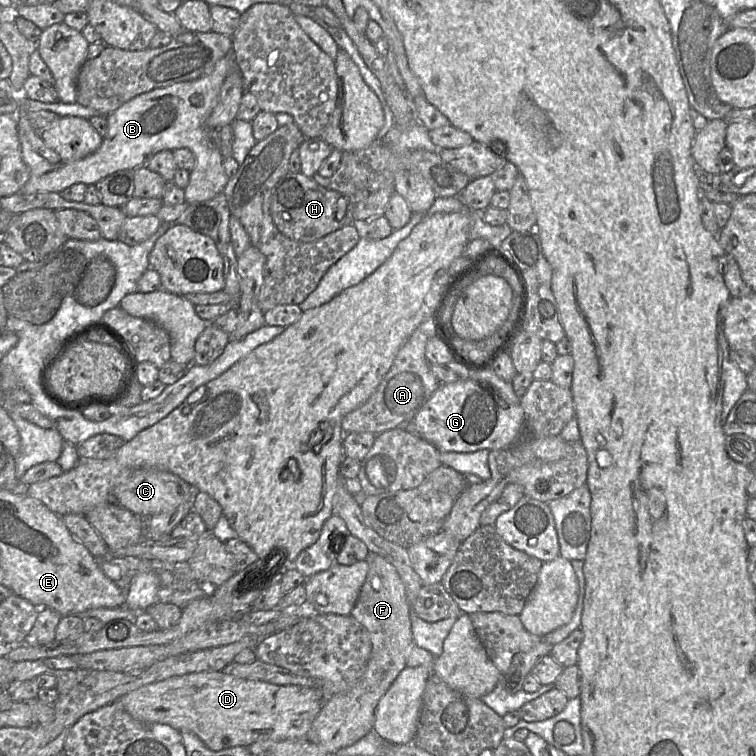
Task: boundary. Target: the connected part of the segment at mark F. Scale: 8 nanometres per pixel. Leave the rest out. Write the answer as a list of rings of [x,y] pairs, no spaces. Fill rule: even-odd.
[[[369,552],[365,560],[368,574],[350,616],[368,632],[372,650],[366,669],[350,688],[329,698],[312,723],[307,740],[329,754],[351,746],[373,730],[380,699],[406,667],[407,654],[414,644],[411,632],[411,607],[396,568],[383,556]]]

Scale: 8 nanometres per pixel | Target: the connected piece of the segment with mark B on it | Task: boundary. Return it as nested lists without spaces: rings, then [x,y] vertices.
[[[231,52],[217,61],[209,73],[198,79],[180,82],[165,88],[157,88],[127,101],[114,112],[107,115],[107,131],[102,139],[100,147],[92,154],[69,163],[59,162],[57,164],[52,164],[34,150],[34,137],[36,134],[40,134],[40,132],[35,129],[29,121],[27,113],[24,112],[20,94],[18,98],[17,129],[22,158],[29,168],[30,177],[18,193],[24,195],[39,192],[59,193],[76,183],[83,183],[85,185],[96,184],[101,179],[119,170],[134,170],[140,166],[146,165],[147,161],[159,151],[173,151],[179,148],[190,149],[194,153],[196,159],[195,167],[190,172],[190,180],[184,189],[185,202],[188,204],[201,202],[222,193],[229,177],[224,170],[224,158],[218,148],[218,131],[209,130],[206,127],[206,120],[218,102],[222,84],[232,69],[232,61],[233,55]]]

